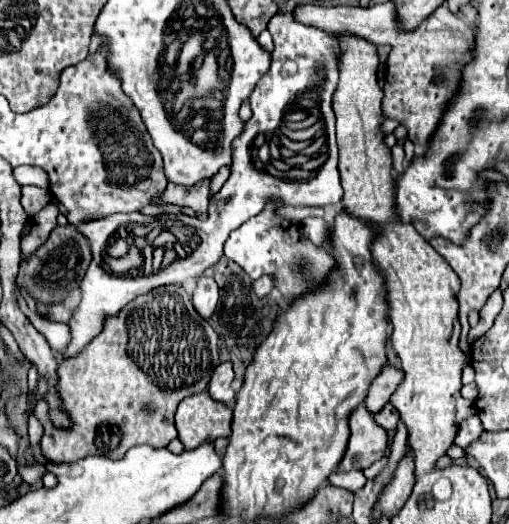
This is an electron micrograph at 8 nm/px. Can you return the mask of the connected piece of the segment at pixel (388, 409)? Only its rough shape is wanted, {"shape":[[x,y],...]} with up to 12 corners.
{"shape":[[391,404],[375,414],[383,430],[393,432],[399,414]]}

